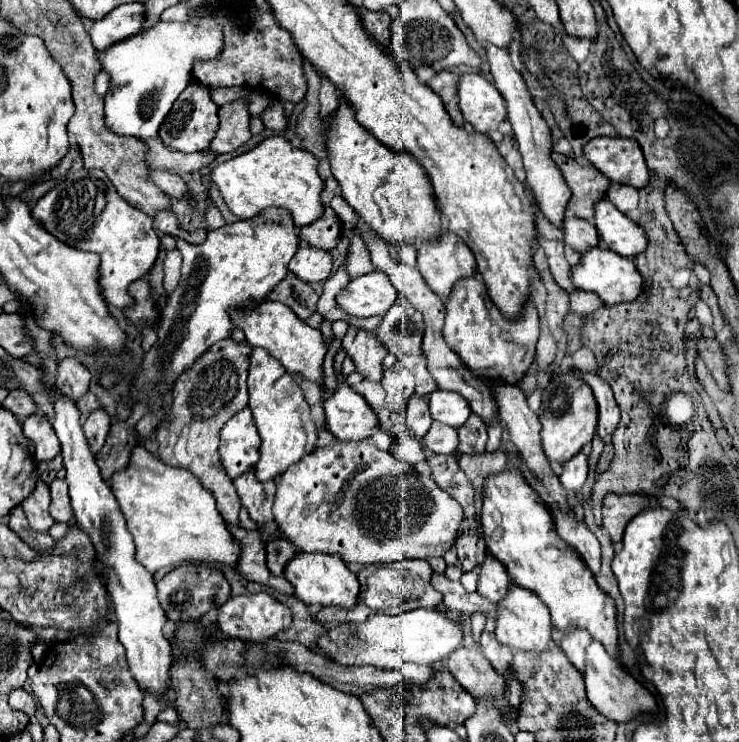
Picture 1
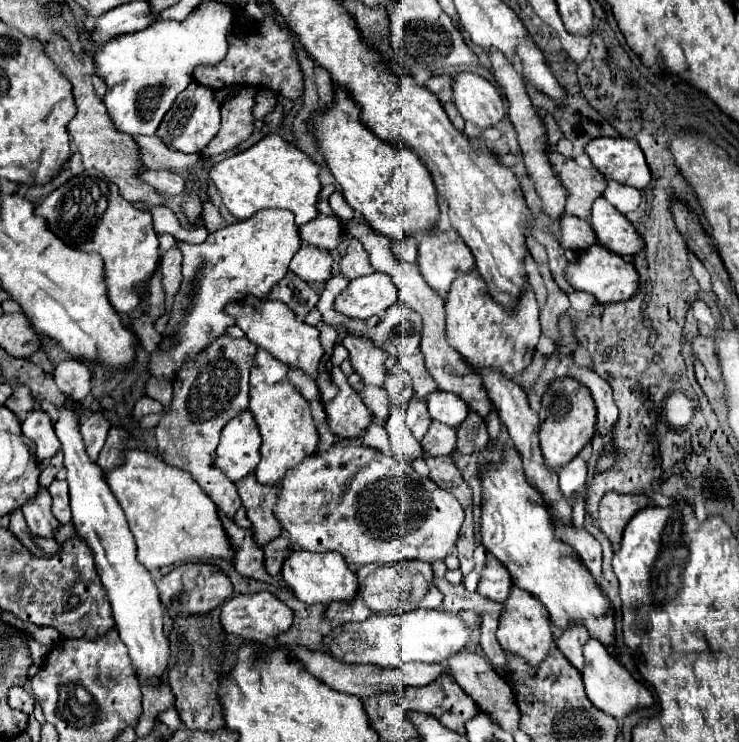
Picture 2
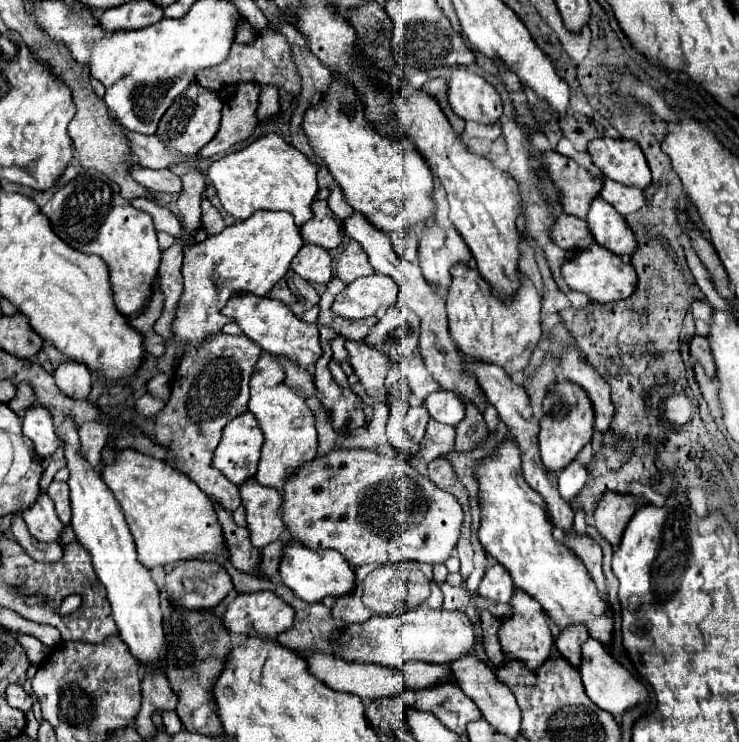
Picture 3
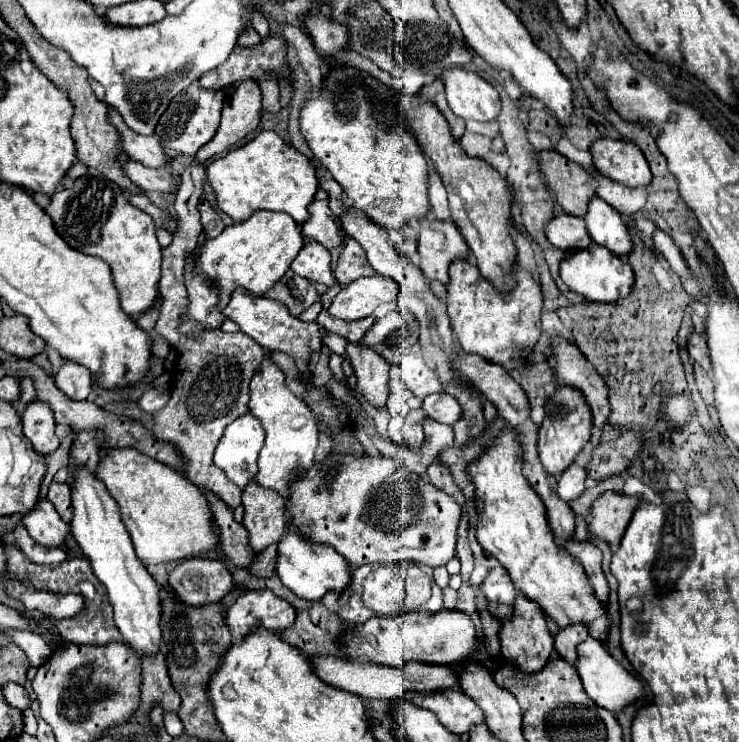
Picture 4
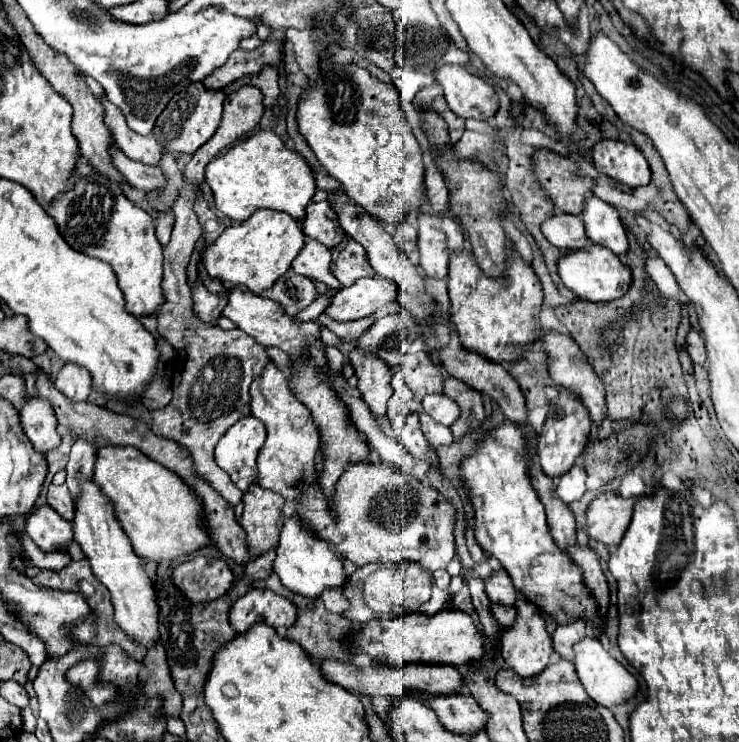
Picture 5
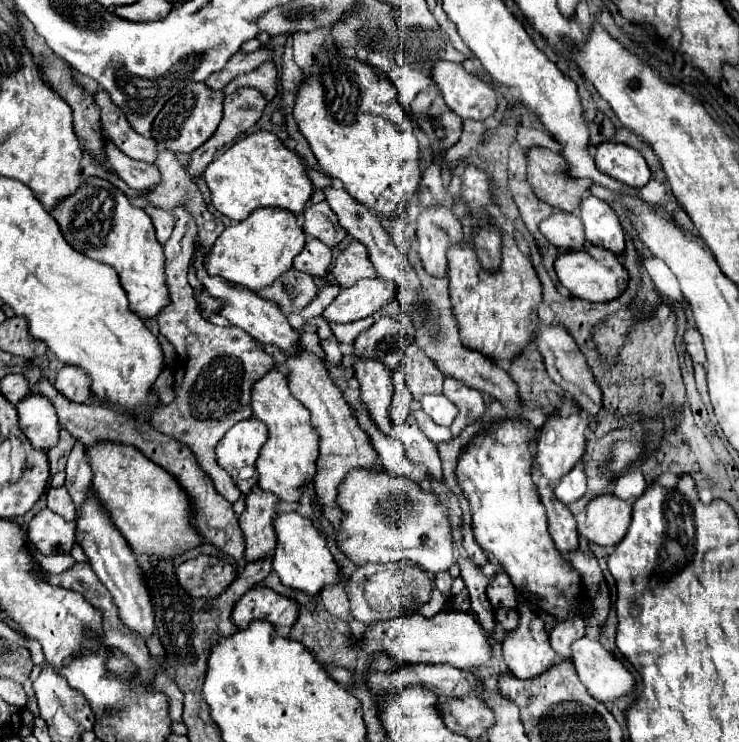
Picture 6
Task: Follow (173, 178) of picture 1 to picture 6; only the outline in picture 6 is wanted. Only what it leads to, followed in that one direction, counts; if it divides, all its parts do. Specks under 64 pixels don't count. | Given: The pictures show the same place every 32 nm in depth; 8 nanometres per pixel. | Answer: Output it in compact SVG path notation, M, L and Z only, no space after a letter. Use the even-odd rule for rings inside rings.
M106 140L102 150L104 150L102 164L112 168L118 174L118 178L124 180L130 188L134 188L134 190L150 190L152 186L156 186L156 182L160 182L160 172L158 172L158 168L154 164L138 162L138 160L128 158L110 140Z

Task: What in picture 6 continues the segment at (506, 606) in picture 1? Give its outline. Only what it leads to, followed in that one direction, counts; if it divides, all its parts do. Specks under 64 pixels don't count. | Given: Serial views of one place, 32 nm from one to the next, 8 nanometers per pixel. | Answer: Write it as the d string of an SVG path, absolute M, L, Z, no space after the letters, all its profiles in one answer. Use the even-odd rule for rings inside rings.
M520 602L520 628L516 632L506 634L504 638L504 660L508 670L520 678L536 678L546 672L554 662L556 652L548 644L548 632L544 630L544 622L528 610L524 602Z

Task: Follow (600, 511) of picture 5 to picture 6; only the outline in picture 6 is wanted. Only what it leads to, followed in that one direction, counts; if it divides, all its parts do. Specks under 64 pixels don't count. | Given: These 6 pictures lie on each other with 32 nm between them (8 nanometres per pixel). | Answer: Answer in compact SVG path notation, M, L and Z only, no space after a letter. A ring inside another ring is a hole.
M600 494L586 506L586 520L578 526L578 534L588 542L596 542L600 546L616 546L628 532L632 520L632 500L620 500L614 494Z

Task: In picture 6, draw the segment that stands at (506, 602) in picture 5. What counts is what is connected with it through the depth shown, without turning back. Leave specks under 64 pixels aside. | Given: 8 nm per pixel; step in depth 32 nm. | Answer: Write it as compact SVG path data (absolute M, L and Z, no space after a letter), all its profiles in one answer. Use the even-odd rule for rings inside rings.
M500 572L498 576L494 576L486 588L488 600L492 604L492 608L504 606L504 608L518 608L518 592L514 588L514 584L510 582L510 578L506 576L506 572Z

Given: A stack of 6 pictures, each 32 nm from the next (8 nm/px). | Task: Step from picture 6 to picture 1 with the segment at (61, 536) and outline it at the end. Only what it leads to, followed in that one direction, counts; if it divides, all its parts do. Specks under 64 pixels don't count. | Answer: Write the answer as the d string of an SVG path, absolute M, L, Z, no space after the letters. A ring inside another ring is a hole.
M38 480L36 492L32 492L32 496L28 500L24 500L22 508L28 518L30 528L34 532L48 534L48 530L56 524L56 520L50 516L50 492L42 480Z

